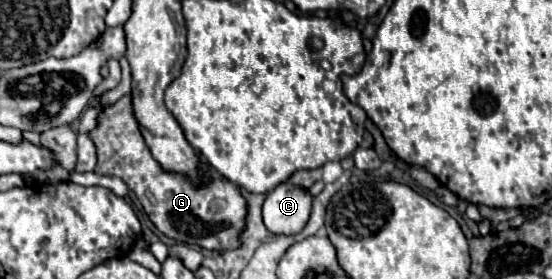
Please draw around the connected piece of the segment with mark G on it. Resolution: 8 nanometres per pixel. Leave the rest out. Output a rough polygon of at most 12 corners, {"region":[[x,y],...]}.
{"region":[[129,94],[89,132],[95,174],[121,178],[167,238],[241,246],[247,202],[233,182],[165,172]]}

